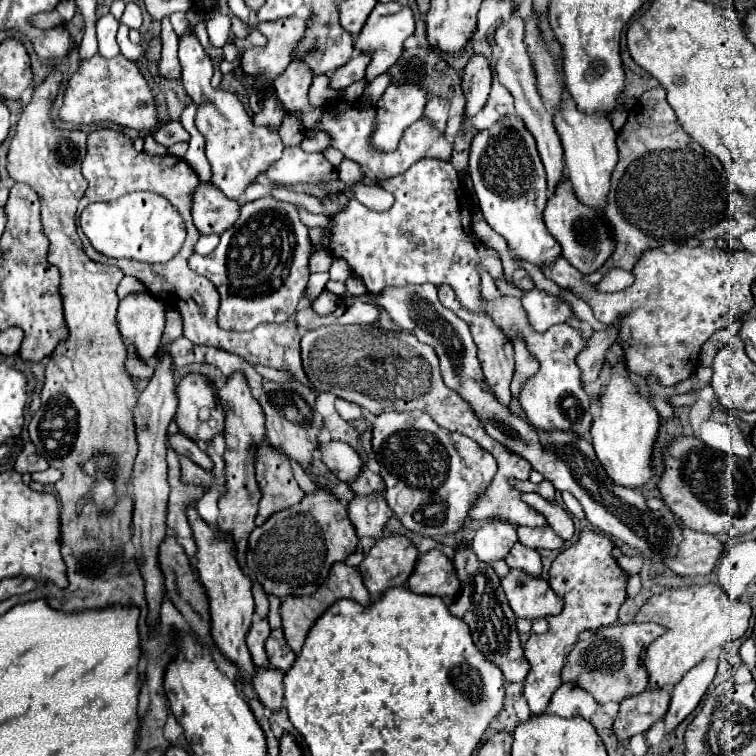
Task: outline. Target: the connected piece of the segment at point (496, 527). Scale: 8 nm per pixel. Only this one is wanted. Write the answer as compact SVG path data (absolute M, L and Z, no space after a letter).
M492 519L492 523L486 523L476 531L472 551L480 561L492 565L494 561L504 559L510 553L516 539L516 529L510 523L500 523L500 519Z

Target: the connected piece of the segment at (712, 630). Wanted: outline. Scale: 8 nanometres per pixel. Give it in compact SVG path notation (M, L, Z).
M690 585L670 589L668 599L666 591L652 595L634 617L636 623L652 621L666 627L666 633L648 647L644 657L644 667L650 677L648 689L672 689L684 673L688 673L704 659L708 651L740 639L748 629L750 615L752 611L746 601L732 601L726 591L716 585Z

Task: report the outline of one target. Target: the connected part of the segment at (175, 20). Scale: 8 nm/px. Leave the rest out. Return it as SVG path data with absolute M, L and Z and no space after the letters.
M172 13L172 15L170 15L170 21L172 21L172 27L174 27L174 31L176 31L178 35L182 35L182 33L190 27L190 23L188 23L188 19L186 19L184 13Z

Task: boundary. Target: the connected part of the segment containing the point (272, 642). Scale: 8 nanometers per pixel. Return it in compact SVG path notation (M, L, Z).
M274 629L266 641L266 651L270 657L270 665L280 669L280 671L288 671L288 667L292 667L296 653L288 647L282 629Z

